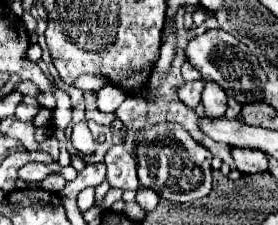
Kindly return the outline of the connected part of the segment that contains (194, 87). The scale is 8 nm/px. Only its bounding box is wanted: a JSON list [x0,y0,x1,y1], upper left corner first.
[177,80,203,108]

